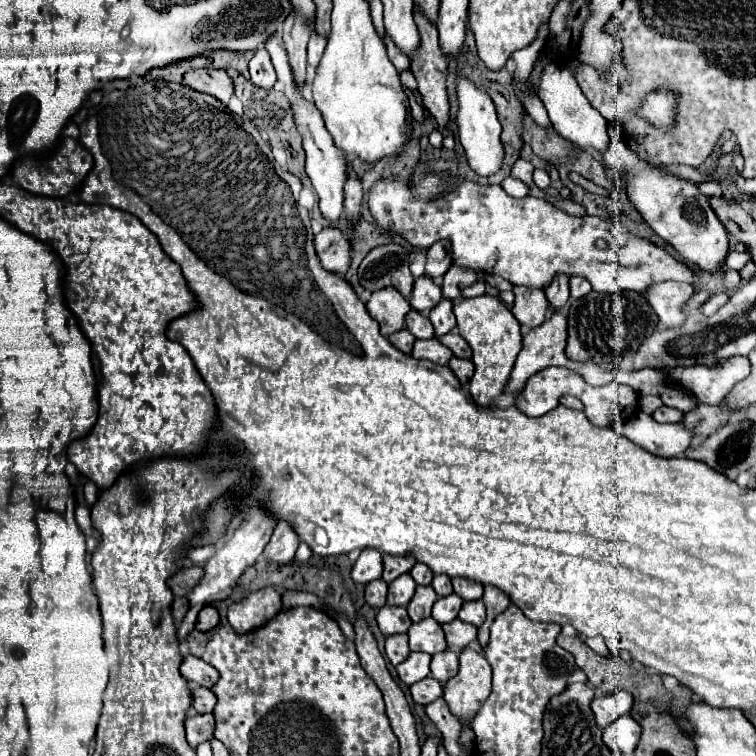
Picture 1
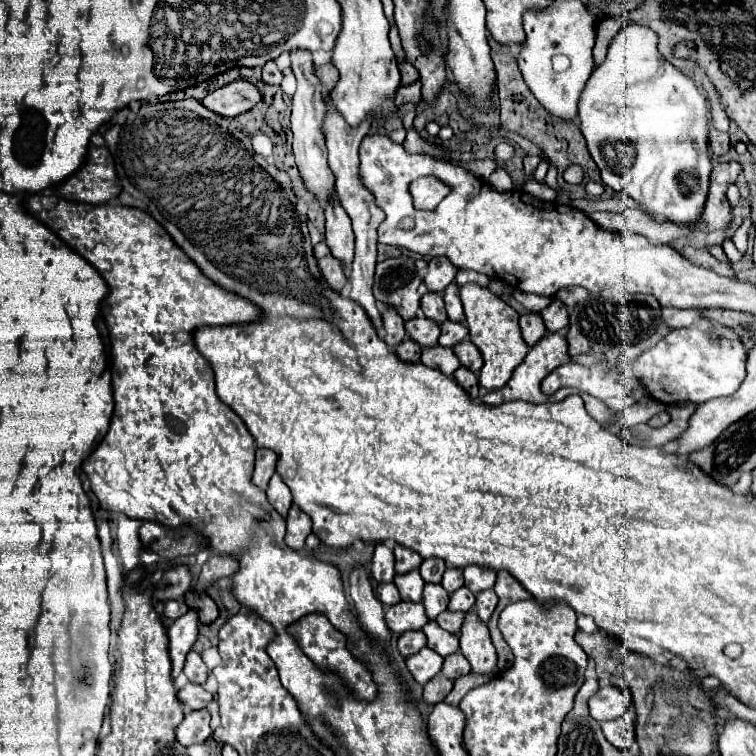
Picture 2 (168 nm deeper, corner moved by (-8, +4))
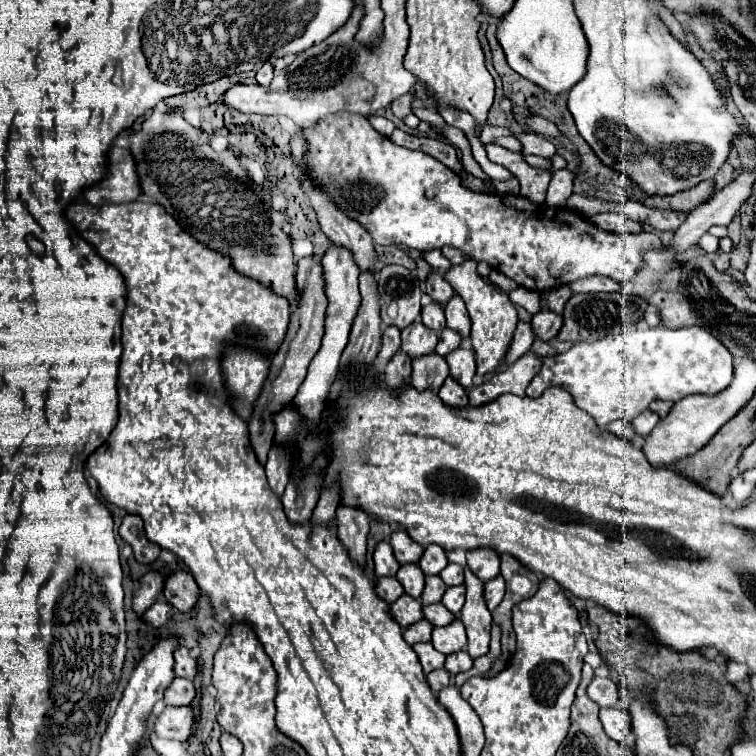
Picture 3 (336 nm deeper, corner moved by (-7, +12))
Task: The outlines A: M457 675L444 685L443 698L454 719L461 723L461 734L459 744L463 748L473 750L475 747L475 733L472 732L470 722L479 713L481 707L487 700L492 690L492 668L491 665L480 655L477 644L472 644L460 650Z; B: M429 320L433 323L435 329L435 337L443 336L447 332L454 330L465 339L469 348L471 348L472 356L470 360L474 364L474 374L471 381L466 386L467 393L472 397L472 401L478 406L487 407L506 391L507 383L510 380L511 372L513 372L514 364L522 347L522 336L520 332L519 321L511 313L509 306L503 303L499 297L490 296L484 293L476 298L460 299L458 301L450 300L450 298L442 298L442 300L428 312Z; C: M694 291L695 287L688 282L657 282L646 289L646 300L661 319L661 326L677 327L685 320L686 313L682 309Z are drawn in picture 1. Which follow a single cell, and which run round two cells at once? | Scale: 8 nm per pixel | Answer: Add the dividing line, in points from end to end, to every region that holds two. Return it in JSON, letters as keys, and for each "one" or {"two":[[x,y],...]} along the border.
{"A":"one","B":{"two":[[454,301],[452,311],[455,319],[455,329]]},"C":"one"}

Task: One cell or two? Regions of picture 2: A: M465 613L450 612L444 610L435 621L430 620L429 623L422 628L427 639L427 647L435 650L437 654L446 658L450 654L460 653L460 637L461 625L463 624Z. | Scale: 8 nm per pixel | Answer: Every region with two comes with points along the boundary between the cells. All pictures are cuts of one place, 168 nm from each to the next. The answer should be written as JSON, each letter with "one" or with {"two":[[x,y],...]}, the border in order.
{"A":{"two":[[433,621],[445,630],[457,634]]}}

